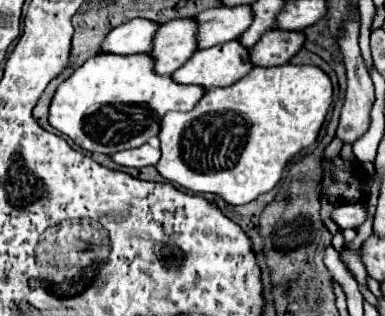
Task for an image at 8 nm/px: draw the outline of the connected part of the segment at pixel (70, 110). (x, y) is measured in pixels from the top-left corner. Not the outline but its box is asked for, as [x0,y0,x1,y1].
[50,54,204,154]

